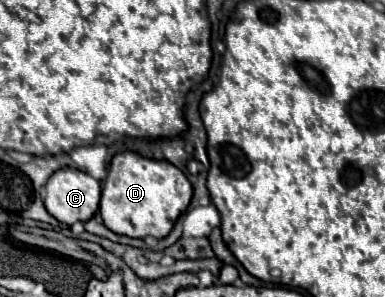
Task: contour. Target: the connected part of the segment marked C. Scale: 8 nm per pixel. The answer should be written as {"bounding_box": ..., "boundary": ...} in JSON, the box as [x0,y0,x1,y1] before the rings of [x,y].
{"bounding_box":[46,168,100,224],"boundary":[[[76,168],[56,170],[46,182],[46,210],[62,224],[88,222],[100,206],[100,182]]]}

